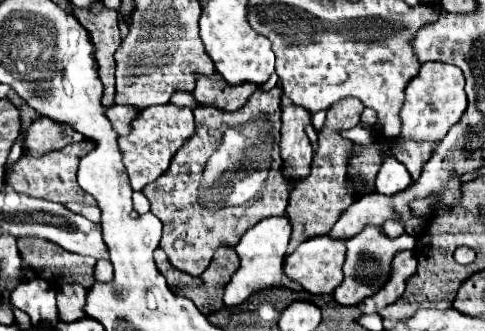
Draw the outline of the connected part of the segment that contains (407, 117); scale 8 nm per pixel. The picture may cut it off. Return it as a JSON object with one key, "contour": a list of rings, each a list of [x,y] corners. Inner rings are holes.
{"contour":[[[428,61],[420,65],[418,75],[406,87],[406,101],[400,109],[402,131],[398,139],[402,141],[430,141],[438,143],[446,137],[450,127],[460,121],[468,107],[468,97],[464,91],[464,75],[458,67],[442,61]]]}

